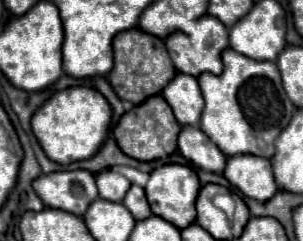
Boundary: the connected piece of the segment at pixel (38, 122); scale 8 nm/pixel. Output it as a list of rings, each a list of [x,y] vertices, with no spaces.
[[[71,86],[53,94],[31,118],[33,134],[45,154],[59,164],[91,158],[103,144],[111,124],[111,106],[105,96],[89,86]]]

